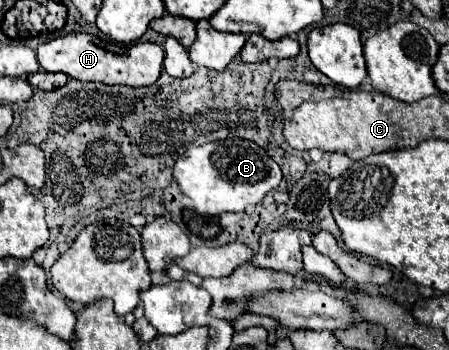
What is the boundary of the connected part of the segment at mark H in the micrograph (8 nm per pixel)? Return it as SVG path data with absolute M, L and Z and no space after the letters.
M73 32L39 44L37 60L45 72L63 72L77 80L125 84L139 88L139 86L149 86L159 78L163 68L163 48L153 42L139 42L125 46L111 40L103 40L93 34Z

